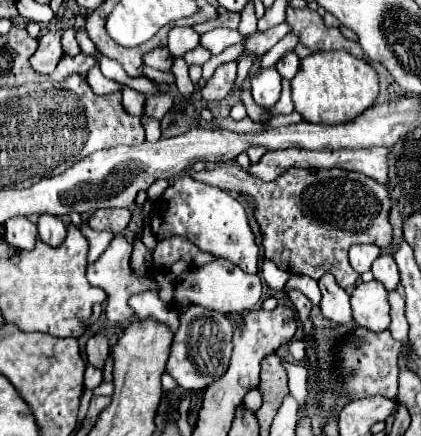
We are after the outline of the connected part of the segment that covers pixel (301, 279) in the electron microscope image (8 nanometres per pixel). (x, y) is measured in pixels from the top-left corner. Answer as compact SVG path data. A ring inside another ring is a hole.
M292 273L292 275L288 277L284 289L286 289L286 291L290 291L290 289L298 289L298 291L304 293L314 305L318 305L318 301L320 301L318 283L316 283L312 277L306 277L306 275L294 275L294 273Z

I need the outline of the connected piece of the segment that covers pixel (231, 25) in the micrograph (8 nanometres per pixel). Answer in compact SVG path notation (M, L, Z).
M218 7L218 11L220 19L216 19L216 27L228 27L228 29L236 29L238 27L238 21L240 21L238 15L234 15L234 13L230 13L230 11L226 11L222 7Z

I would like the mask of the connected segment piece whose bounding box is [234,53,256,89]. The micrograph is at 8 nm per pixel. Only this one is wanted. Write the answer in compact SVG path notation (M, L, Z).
M244 55L240 61L238 61L238 81L236 81L236 85L234 85L234 89L238 89L240 85L242 85L242 81L248 77L248 73L250 73L250 67L254 65L254 61L256 61L256 55Z

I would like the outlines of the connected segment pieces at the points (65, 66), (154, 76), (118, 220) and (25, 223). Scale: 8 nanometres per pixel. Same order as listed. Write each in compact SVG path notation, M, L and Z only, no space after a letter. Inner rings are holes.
M80 53L74 57L64 56L54 70L56 83L62 82L67 76L75 73L86 75L92 65L94 65L94 57L92 55Z
M143 66L140 70L145 77L156 81L158 84L175 83L175 79L171 71L168 71L167 73L161 72L148 66Z
M98 209L90 219L86 221L90 229L94 231L110 231L110 233L120 233L130 221L130 211L128 209Z
M14 217L12 221L4 221L4 239L18 249L32 249L38 239L36 225L28 217Z

